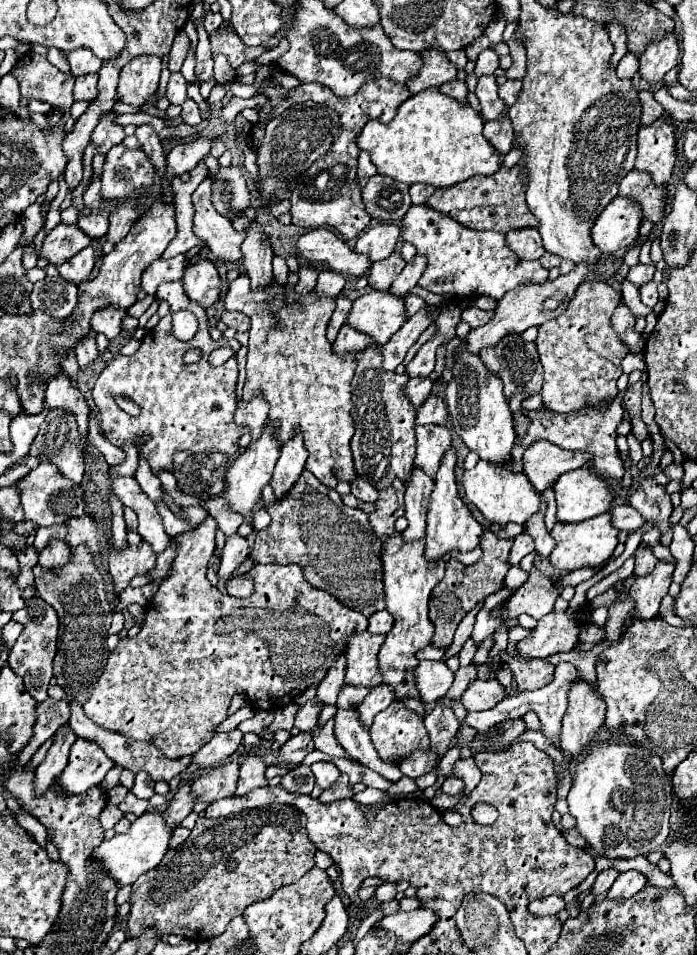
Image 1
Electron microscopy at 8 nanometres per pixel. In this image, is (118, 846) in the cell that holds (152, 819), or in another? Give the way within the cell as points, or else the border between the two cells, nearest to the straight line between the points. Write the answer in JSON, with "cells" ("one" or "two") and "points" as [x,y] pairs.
{"cells":"one","points":[[139,838]]}

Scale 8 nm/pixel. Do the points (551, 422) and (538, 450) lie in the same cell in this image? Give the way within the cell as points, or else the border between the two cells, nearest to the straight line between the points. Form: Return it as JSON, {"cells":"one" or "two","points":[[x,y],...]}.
{"cells":"two","points":[[525,448],[533,441],[546,439],[568,451],[586,451],[590,453],[589,465]]}

